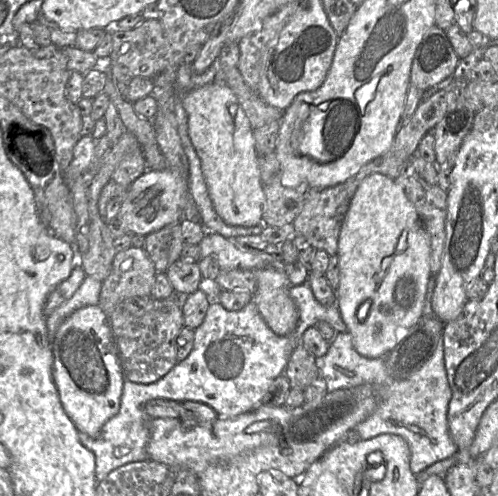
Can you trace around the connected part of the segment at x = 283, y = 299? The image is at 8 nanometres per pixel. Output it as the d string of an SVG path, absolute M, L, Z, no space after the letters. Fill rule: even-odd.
M262 268L252 270L256 274L257 288L254 301L260 315L270 329L279 335L291 335L297 327L299 312L293 299L289 295L291 282L282 268Z

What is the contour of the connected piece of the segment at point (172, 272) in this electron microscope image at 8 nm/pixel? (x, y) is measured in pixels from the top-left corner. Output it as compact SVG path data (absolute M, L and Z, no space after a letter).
M181 257L167 269L166 275L175 293L187 296L200 287L203 277L197 262Z

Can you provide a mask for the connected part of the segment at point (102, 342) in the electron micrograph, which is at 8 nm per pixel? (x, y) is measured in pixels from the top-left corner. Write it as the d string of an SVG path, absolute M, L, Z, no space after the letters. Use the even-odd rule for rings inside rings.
M89 305L65 318L50 342L53 354L52 375L63 409L79 432L90 437L99 435L104 424L118 414L124 383L117 347L106 314L98 305Z

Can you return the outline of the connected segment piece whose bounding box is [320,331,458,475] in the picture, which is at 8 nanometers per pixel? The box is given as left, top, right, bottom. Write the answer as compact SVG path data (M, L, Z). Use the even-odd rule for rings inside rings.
M348 331L338 332L320 361L320 371L328 392L366 383L373 385L378 393L379 404L355 429L361 440L385 433L401 436L410 448L410 468L414 474L417 475L434 463L458 452L448 429L447 415L452 391L444 361L443 335L431 358L419 370L406 379L395 380L388 375L383 357L362 356L355 349L351 334Z

